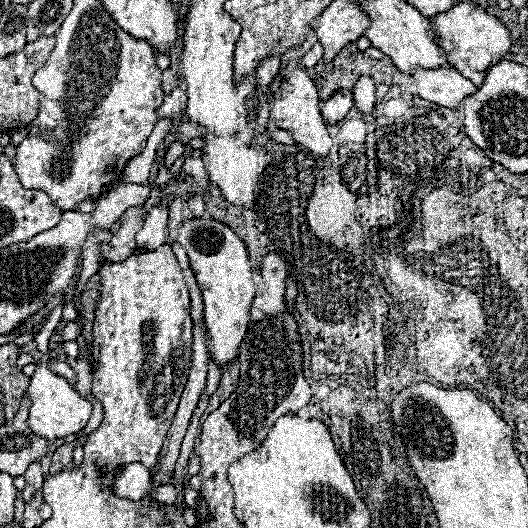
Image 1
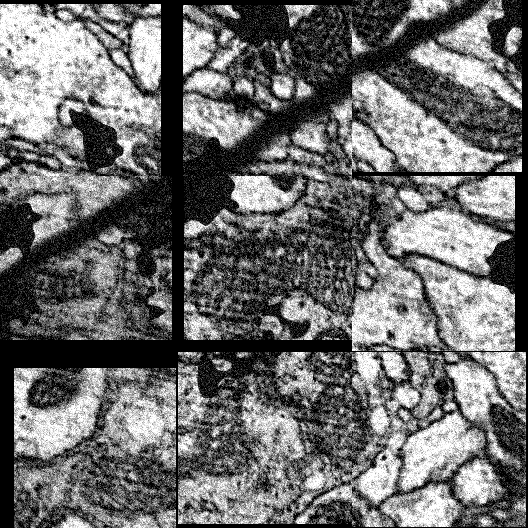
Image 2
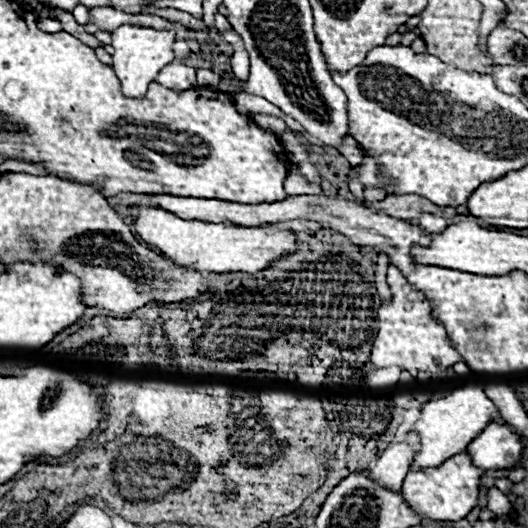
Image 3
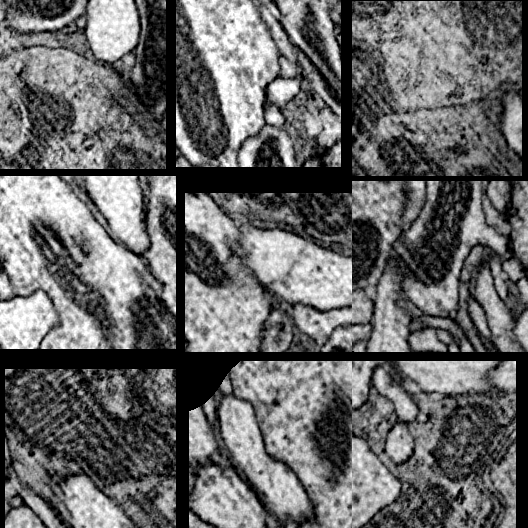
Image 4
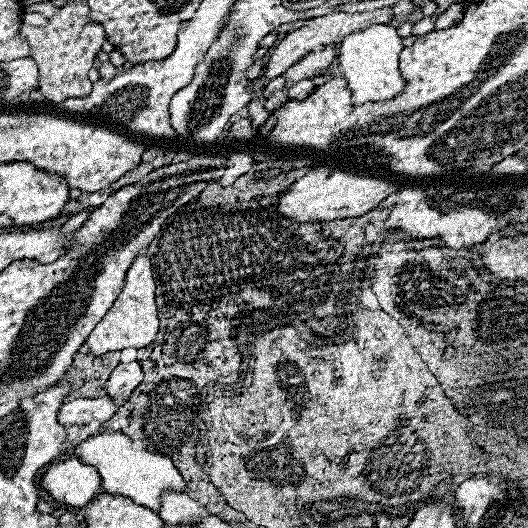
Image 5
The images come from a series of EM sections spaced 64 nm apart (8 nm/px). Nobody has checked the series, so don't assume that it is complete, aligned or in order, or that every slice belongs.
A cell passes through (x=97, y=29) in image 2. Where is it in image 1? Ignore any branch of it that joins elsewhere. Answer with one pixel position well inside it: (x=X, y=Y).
(x=63, y=457)

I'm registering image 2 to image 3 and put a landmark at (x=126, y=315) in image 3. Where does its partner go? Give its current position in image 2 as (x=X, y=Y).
(x=107, y=243)

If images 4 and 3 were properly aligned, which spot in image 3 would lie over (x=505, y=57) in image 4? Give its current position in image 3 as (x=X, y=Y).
(x=112, y=443)

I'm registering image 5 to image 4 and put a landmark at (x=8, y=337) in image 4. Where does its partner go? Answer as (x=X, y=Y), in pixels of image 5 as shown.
(x=366, y=40)

